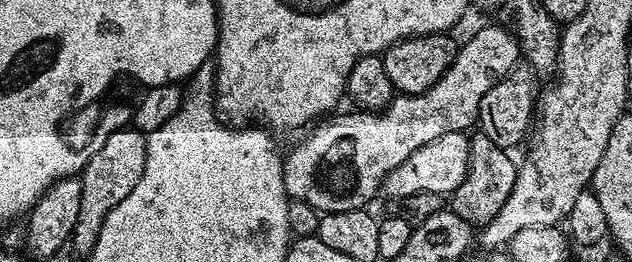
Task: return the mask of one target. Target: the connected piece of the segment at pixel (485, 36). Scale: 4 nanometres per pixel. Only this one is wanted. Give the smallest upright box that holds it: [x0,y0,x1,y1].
[284,26,521,213]

